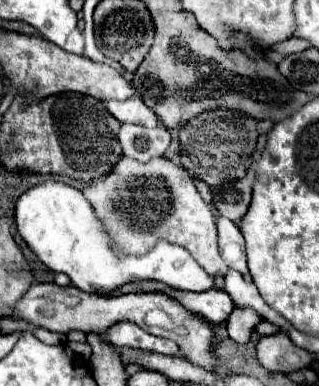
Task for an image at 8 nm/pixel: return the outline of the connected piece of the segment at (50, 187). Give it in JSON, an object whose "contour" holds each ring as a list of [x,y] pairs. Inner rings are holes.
{"contour":[[[43,181],[19,197],[17,231],[21,239],[31,247],[31,251],[55,273],[65,273],[73,285],[87,293],[111,293],[133,279],[155,279],[173,289],[183,291],[203,291],[215,285],[215,279],[199,267],[199,263],[185,251],[167,241],[157,241],[157,245],[145,255],[117,255],[111,247],[111,237],[107,235],[101,221],[85,199],[85,195],[59,181]]]}

